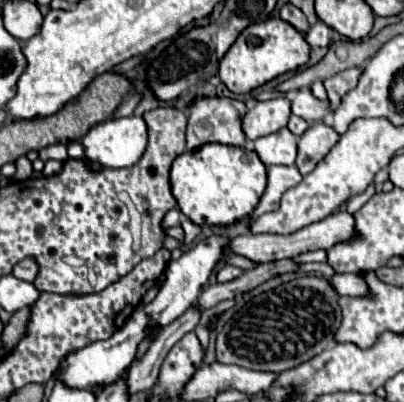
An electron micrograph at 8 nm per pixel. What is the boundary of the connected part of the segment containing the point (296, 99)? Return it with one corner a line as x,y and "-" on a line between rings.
301,88
301,90
293,92
289,98
291,98
291,112
305,118
309,124
313,124
317,120
323,120
327,116
329,104
317,100
307,88

